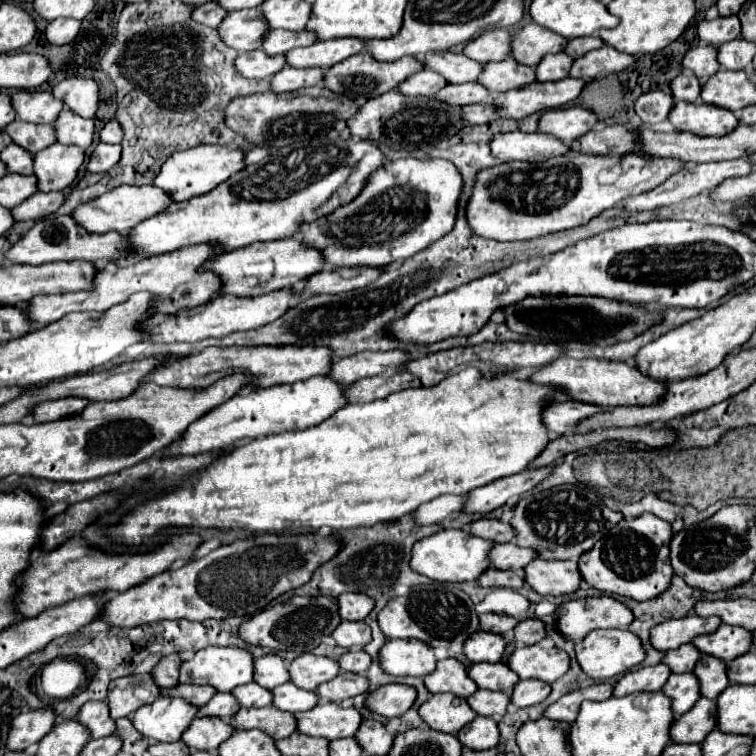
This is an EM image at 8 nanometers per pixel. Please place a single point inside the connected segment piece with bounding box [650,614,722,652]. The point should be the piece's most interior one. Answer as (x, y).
(669, 635)

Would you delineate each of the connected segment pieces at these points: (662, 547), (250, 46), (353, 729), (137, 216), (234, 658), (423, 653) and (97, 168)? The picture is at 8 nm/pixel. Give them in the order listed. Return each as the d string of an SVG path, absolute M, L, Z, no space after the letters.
M642 514L634 520L622 520L618 526L614 526L610 534L598 540L596 546L588 554L582 554L582 558L578 560L580 574L590 586L602 592L618 594L618 596L632 598L632 600L656 598L670 588L670 582L674 576L674 568L670 564L670 540L672 540L672 524L654 514Z
M260 8L238 10L238 12L230 12L224 18L218 32L222 34L222 40L230 48L238 52L250 52L262 48L262 40L264 34L268 32L268 24Z
M334 702L318 704L312 710L298 712L294 716L298 718L298 732L330 740L354 736L362 724L362 714L354 706L344 708Z
M146 184L146 186L118 186L118 188L102 194L98 200L78 206L72 216L88 232L104 234L108 230L116 230L116 232L122 234L122 232L130 232L134 226L138 226L146 218L152 218L154 214L160 214L170 204L172 204L172 198L164 190L154 186L154 184Z
M208 646L194 654L192 660L186 660L180 670L180 682L192 684L210 684L218 692L232 692L240 684L254 682L254 656L248 650L236 646Z
M390 640L380 650L382 668L394 676L428 676L434 672L434 648L418 640Z
M100 142L94 150L94 154L90 156L88 160L88 170L90 172L102 172L106 174L118 160L120 160L120 152L122 152L122 146L120 144L104 144Z

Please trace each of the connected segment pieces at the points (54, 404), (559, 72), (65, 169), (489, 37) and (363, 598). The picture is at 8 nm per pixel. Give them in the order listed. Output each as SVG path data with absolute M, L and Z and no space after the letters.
M74 396L46 400L38 404L38 408L34 408L34 422L52 422L52 420L68 418L80 414L88 404L90 402L86 402L86 398L74 398Z
M548 54L546 58L542 58L542 62L536 66L538 72L538 80L542 82L556 82L568 76L570 68L574 64L574 58L570 58L568 54Z
M60 142L48 146L34 156L34 174L40 192L66 190L78 176L84 164L84 150L78 146L64 146Z
M486 30L486 34L480 34L468 46L464 48L464 54L476 62L500 62L506 60L512 52L512 34L508 30Z
M346 592L338 596L338 612L342 620L364 620L374 608L374 600L362 592Z

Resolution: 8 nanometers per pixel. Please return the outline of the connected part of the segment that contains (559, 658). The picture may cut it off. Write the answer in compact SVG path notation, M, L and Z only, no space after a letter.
M538 644L514 650L508 658L508 666L520 678L538 678L542 682L556 682L570 670L570 656L560 648L542 648Z

